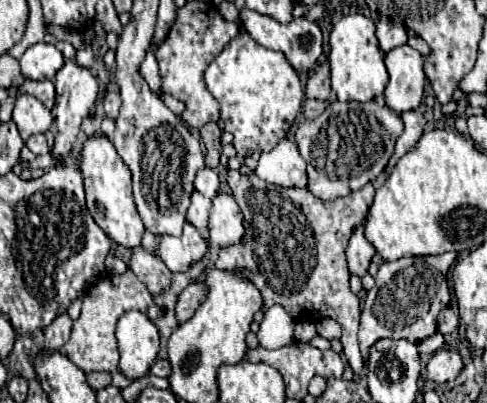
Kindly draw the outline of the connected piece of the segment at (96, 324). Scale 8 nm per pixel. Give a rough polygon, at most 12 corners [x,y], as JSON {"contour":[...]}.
{"contour":[[131,269],[83,297],[67,357],[85,373],[115,373],[115,325],[147,313],[151,293]]}

